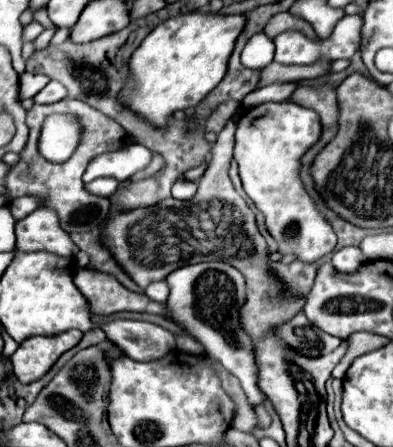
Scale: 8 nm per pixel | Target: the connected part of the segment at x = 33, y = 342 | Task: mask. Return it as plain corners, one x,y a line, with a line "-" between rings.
62,332
60,336
32,336
18,346
12,354
14,374
20,382
28,384
42,378
52,364
70,348
74,348
82,338
82,332

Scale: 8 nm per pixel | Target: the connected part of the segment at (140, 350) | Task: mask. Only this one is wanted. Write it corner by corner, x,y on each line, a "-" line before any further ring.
112,320
102,328
132,360
156,360
176,350
176,336
150,322

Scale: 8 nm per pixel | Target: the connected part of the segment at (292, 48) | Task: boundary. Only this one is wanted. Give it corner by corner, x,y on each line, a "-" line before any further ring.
344,16
332,30
328,38
316,38
310,40
300,30
286,30
274,38
276,54
274,60
280,64
314,64
318,60
340,60
340,58
352,58
352,54
360,48
360,30
362,30
362,16

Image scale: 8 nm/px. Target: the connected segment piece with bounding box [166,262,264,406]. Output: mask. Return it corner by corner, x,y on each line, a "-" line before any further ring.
202,262
202,264
176,268
166,276
166,284
170,288
168,316
176,324
180,324
190,336
194,336
204,346
208,356
220,360
220,354
224,354
222,366
240,380
248,404
258,406
264,400
264,394
256,384
252,342
240,328
238,312
236,312
238,306
244,302
244,292
246,292
242,274
236,268
232,268
228,262

